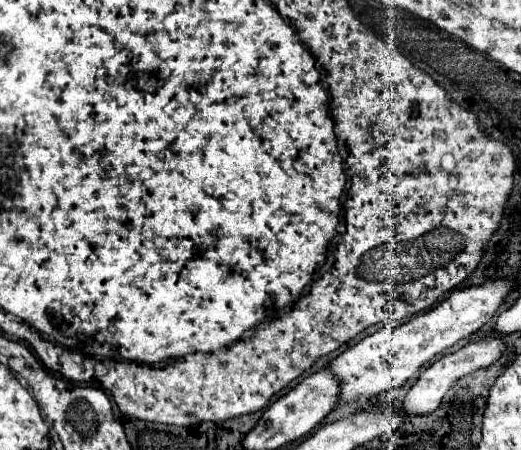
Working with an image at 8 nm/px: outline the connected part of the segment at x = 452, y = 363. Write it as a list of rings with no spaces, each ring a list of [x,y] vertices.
[[[473,341],[473,343],[469,343],[467,347],[463,347],[463,349],[455,351],[455,353],[451,353],[451,355],[445,355],[445,357],[437,359],[433,365],[429,365],[429,367],[421,373],[421,377],[419,377],[419,379],[413,383],[413,387],[407,391],[405,401],[403,401],[403,405],[401,405],[401,411],[403,411],[405,415],[429,415],[429,413],[433,413],[433,411],[441,405],[441,401],[443,401],[445,393],[449,391],[449,387],[451,387],[459,377],[469,375],[469,373],[473,373],[473,371],[477,371],[477,369],[481,369],[481,367],[487,367],[487,365],[495,363],[495,361],[501,357],[501,353],[503,353],[503,341],[497,341],[497,343]]]

